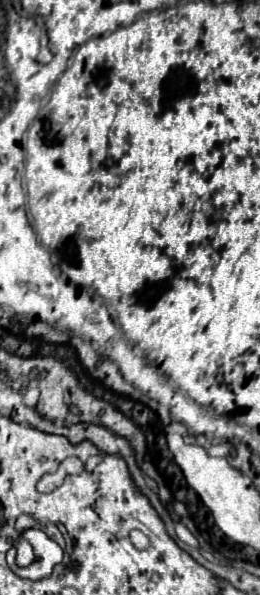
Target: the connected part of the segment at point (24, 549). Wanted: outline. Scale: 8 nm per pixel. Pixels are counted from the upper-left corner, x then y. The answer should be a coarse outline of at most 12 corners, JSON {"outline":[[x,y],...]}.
{"outline":[[26,541],[18,543],[18,565],[28,565],[32,555]]}

